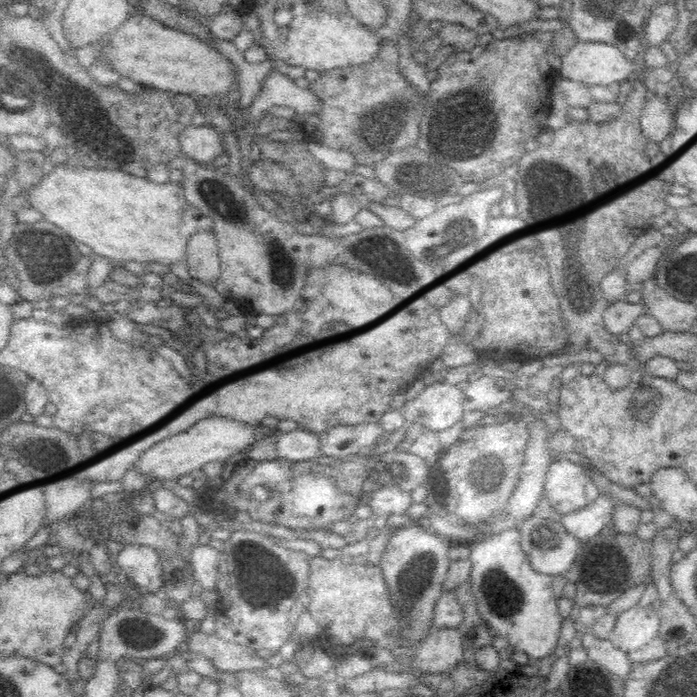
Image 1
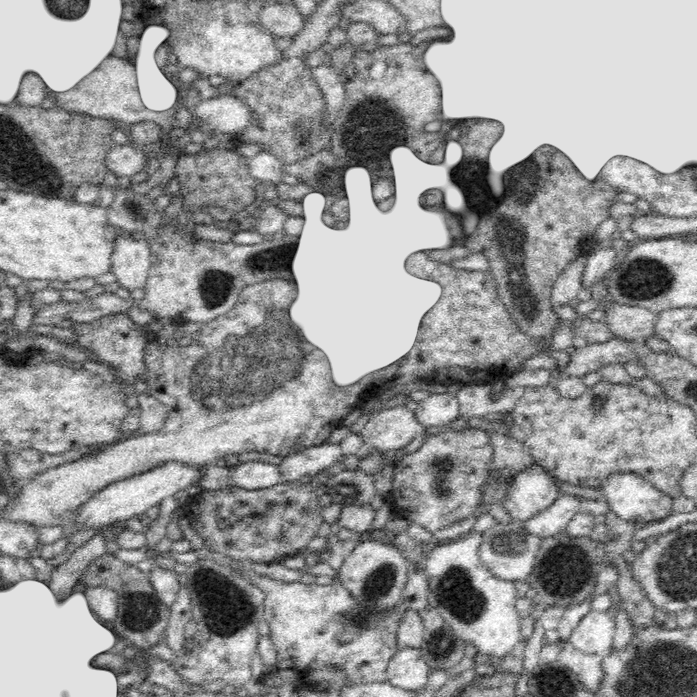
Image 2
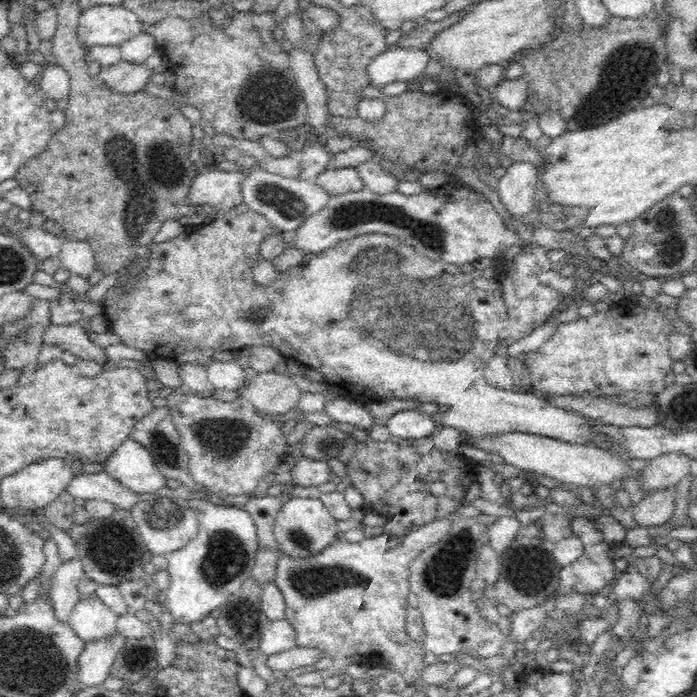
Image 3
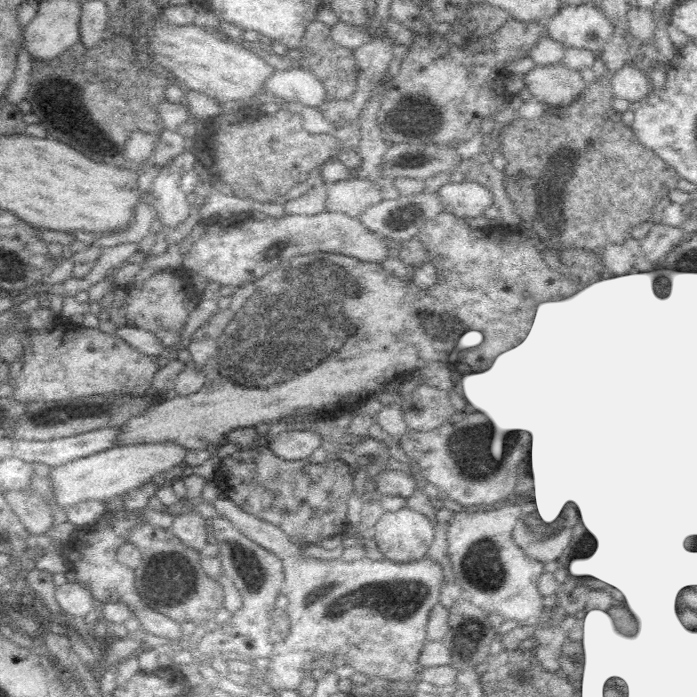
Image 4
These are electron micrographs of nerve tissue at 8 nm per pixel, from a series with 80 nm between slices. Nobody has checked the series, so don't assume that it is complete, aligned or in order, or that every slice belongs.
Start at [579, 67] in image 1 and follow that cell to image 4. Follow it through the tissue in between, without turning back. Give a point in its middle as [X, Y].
[584, 26]

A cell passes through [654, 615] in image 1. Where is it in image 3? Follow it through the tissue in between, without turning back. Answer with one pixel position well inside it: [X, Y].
[90, 623]

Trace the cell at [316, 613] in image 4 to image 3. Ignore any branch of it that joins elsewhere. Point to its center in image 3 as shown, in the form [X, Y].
[351, 596]

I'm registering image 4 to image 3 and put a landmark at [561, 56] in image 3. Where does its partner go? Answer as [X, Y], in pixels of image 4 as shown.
[121, 81]

